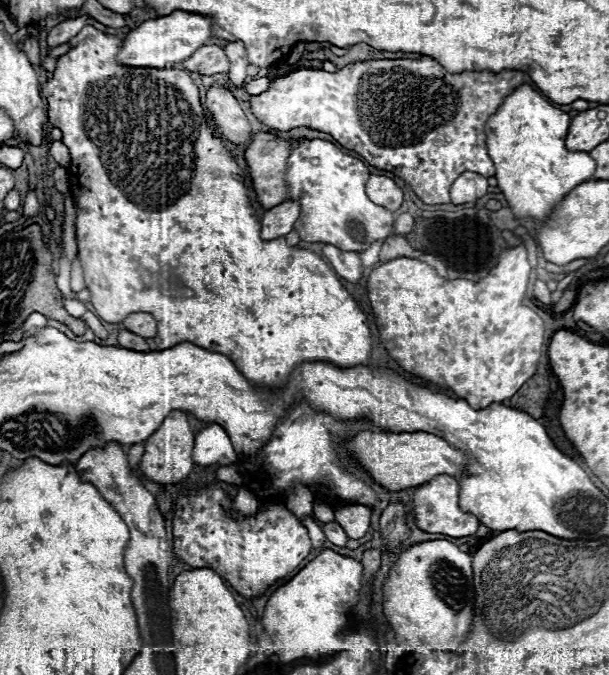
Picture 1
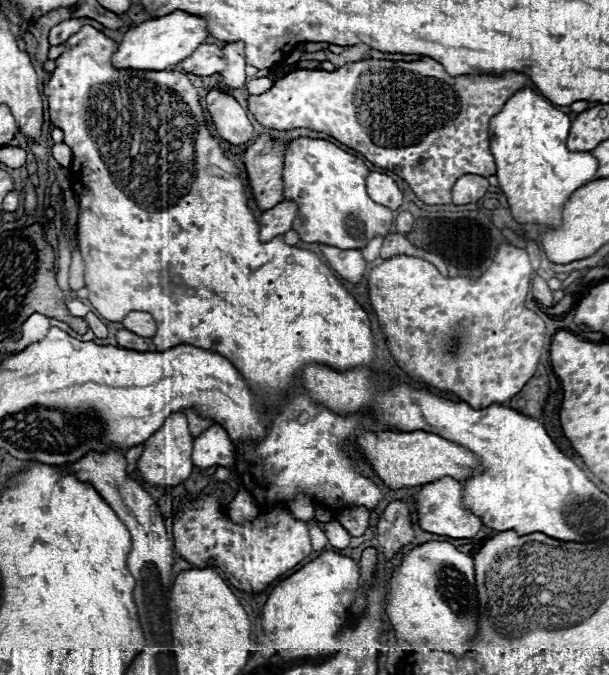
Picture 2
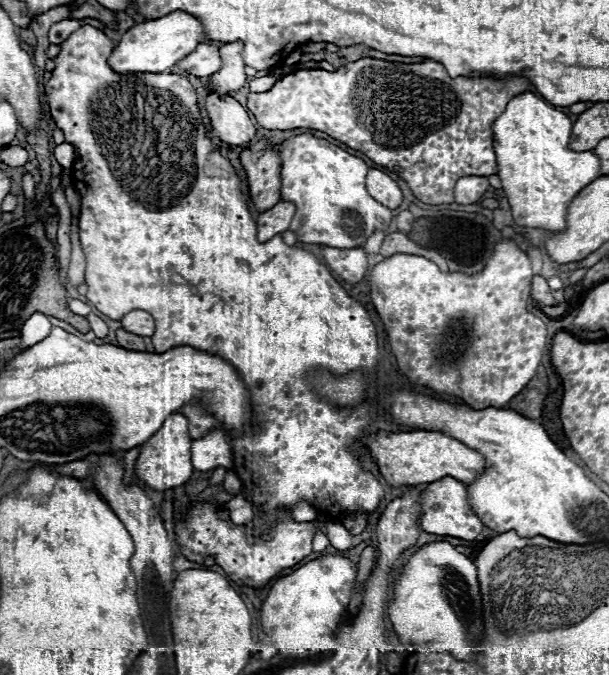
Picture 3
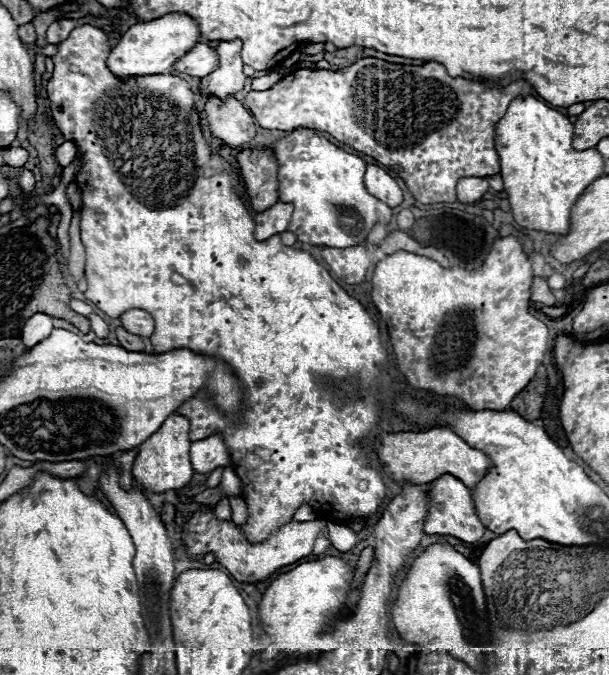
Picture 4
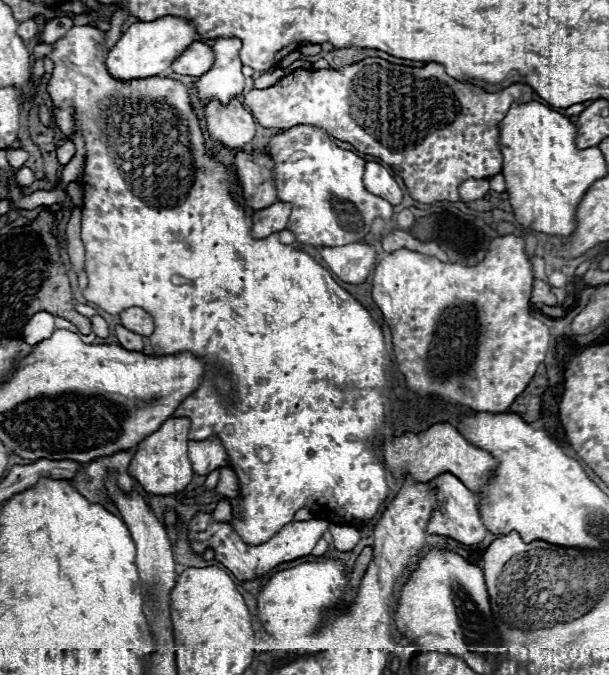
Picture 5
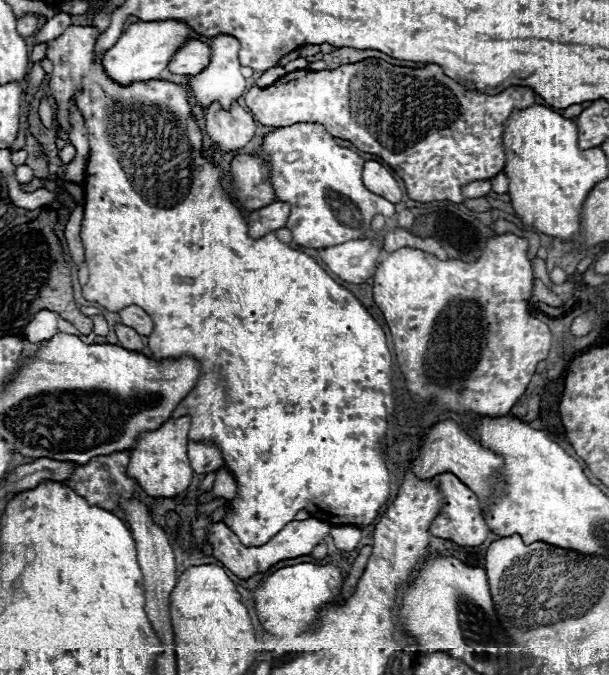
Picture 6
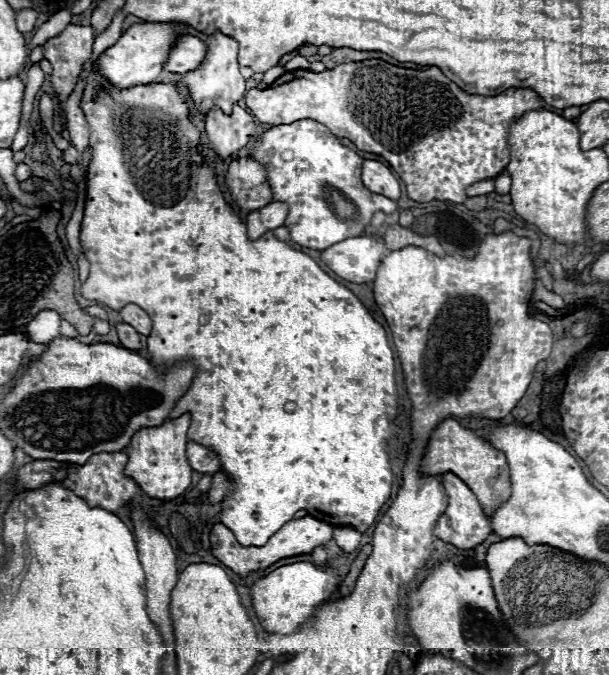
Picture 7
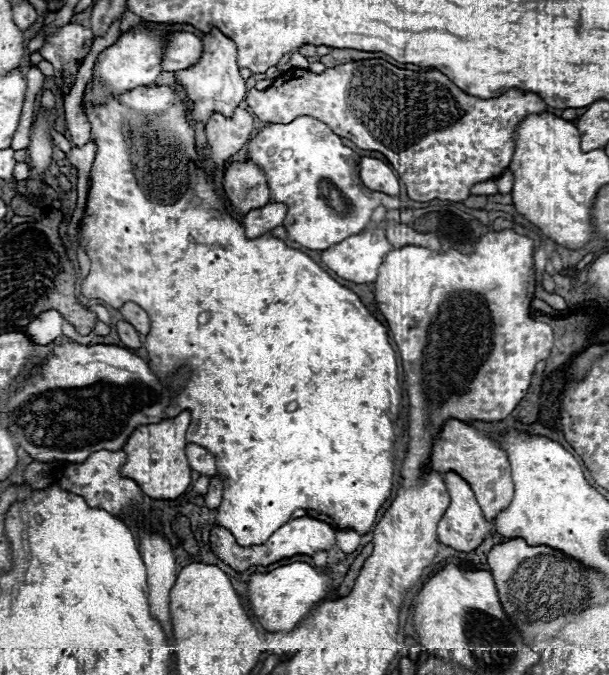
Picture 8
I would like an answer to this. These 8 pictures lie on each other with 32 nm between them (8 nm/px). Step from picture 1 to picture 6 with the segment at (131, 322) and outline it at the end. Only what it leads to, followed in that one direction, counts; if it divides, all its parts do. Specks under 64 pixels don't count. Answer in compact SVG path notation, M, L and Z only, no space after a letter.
M128 306L128 308L120 310L118 314L120 314L124 326L134 328L134 330L136 330L138 334L142 334L142 336L150 336L150 332L152 332L152 328L154 328L154 326L152 326L152 318L150 318L142 308L138 308L138 306Z

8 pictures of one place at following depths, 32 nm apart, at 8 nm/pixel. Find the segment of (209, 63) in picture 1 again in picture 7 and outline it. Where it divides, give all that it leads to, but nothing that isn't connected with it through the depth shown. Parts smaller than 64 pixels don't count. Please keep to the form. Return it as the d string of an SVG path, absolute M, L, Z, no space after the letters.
M186 34L172 48L164 70L174 72L174 74L194 72L194 70L198 70L202 66L204 60L206 60L206 44L200 38Z

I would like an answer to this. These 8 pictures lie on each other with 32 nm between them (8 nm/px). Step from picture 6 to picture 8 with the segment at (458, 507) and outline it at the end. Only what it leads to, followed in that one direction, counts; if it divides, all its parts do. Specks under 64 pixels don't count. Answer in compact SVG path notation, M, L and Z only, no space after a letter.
M446 472L444 482L450 494L450 506L440 518L436 534L446 546L470 552L488 538L492 526L484 520L474 492L458 474Z

